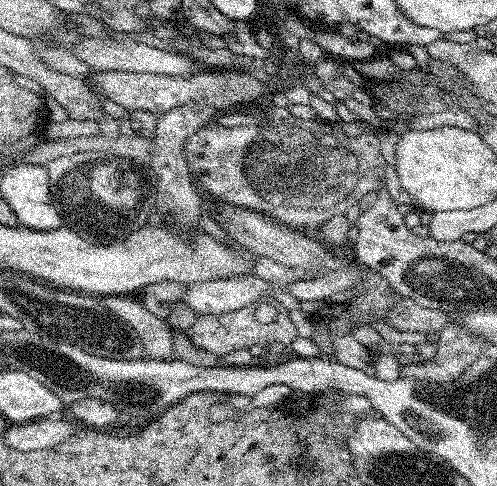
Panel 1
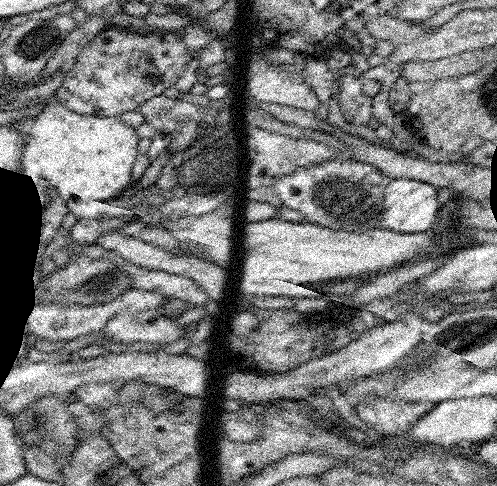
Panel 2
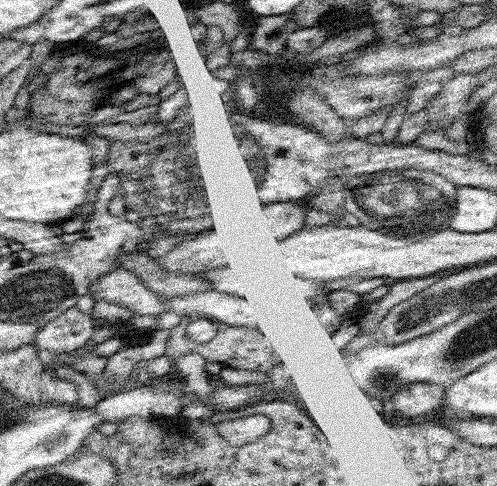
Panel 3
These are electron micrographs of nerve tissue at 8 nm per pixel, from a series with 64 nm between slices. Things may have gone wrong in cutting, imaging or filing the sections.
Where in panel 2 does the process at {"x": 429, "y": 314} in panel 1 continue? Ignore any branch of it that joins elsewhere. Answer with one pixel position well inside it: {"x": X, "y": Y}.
{"x": 149, "y": 327}

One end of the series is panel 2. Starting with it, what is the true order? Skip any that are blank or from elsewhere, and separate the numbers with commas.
2, 3, 1

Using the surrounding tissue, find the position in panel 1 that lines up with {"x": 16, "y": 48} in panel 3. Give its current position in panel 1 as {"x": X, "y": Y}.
{"x": 438, "y": 47}

